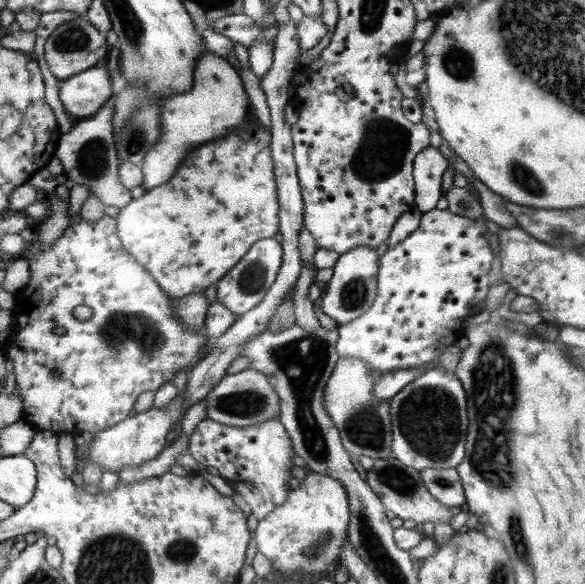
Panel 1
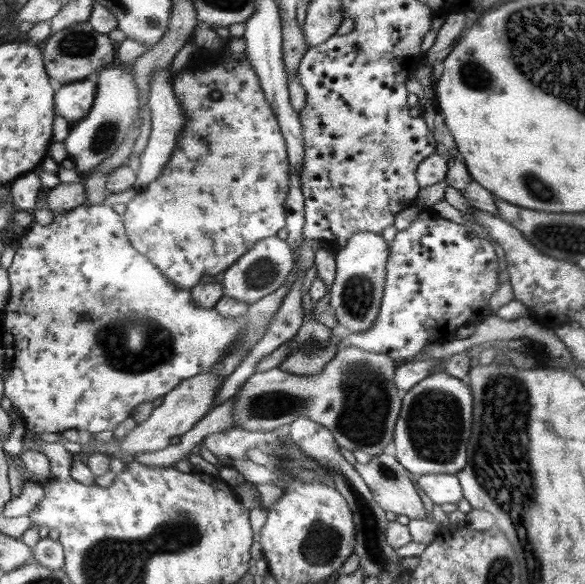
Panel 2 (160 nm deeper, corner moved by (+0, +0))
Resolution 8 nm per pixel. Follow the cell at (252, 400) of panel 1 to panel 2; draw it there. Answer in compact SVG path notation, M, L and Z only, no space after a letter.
M346 347L338 348L334 358L317 375L299 377L278 367L256 371L234 395L234 424L264 433L290 425L294 418L306 417L329 429L340 447L352 452L362 450L375 458L384 454L384 448L394 439L403 398L395 387L398 364L383 354Z

